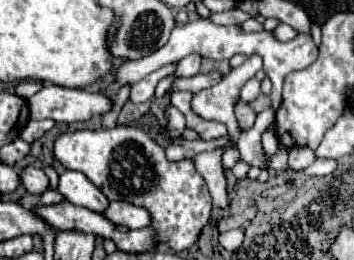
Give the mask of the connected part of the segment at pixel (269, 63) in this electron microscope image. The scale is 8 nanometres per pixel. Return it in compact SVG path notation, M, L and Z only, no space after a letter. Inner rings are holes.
M199 18L199 20L191 20L187 24L175 26L173 32L171 32L169 42L163 48L155 50L153 54L149 54L149 56L145 56L141 60L127 60L127 62L123 62L117 68L115 80L105 90L101 90L101 92L107 98L113 100L123 86L133 86L135 82L139 82L141 78L145 78L153 70L157 70L161 66L167 66L167 64L175 64L175 62L179 62L181 58L185 58L189 54L199 54L199 56L211 58L211 60L225 60L225 58L231 58L235 54L247 54L247 56L259 54L259 56L263 56L263 70L265 70L265 74L273 82L271 102L273 102L273 108L279 108L281 86L283 86L285 76L289 72L297 72L297 70L303 70L303 68L311 66L317 60L317 46L313 44L311 36L297 36L295 40L283 44L283 42L275 40L273 32L265 32L263 30L263 32L257 32L257 34L245 34L245 32L241 32L239 26L219 26L219 24L209 22L207 18Z

